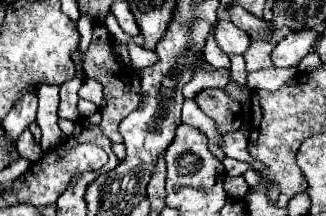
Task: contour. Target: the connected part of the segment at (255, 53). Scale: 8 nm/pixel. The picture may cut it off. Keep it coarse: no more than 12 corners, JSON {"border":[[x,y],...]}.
{"border":[[251,42],[247,72],[271,68],[273,42]]}

